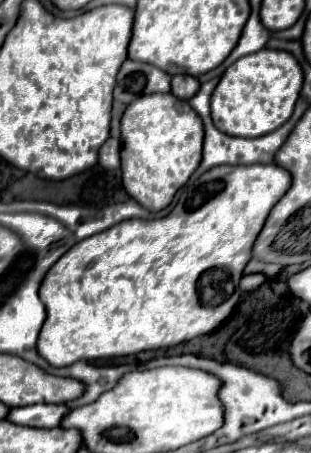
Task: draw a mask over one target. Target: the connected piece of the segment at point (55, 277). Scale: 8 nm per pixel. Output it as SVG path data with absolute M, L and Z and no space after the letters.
M220 165L210 169L210 173L204 173L198 181L194 181L192 185L188 185L184 189L184 199L180 199L176 203L176 207L170 211L170 215L166 215L164 219L130 219L124 223L118 223L102 233L96 233L94 237L76 243L68 253L64 253L54 267L46 273L42 287L40 287L40 299L46 305L46 321L42 325L40 337L38 337L38 353L54 367L68 367L74 361L86 359L86 361L94 361L94 359L104 359L104 357L122 357L122 355L132 355L132 353L140 353L140 351L148 351L148 349L160 349L160 347L172 347L184 341L190 341L198 335L206 335L210 331L214 331L222 321L226 321L226 317L232 313L234 305L240 299L240 279L244 275L244 267L248 265L248 261L252 259L252 245L258 237L258 233L262 231L268 213L272 211L272 207L282 199L282 195L288 191L288 187L292 185L292 175L280 167L280 165Z

